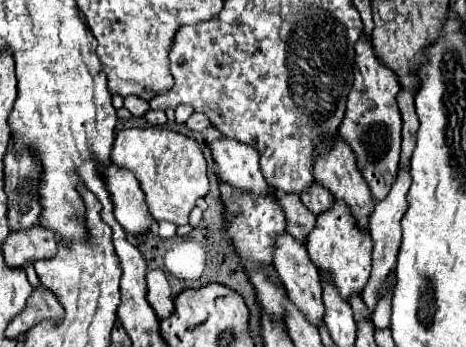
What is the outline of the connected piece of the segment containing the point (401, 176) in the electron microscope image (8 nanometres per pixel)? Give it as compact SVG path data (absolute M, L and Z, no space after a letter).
M400 167L398 169L398 177L396 177L396 183L392 185L388 197L384 201L378 201L372 215L370 215L370 235L372 235L372 241L374 241L374 251L372 251L372 275L370 275L370 281L368 285L364 287L362 291L362 299L364 303L374 309L376 303L378 303L378 297L376 297L376 289L380 287L380 283L386 279L386 275L396 267L396 255L400 251L400 243L402 243L402 215L406 213L406 191L410 189L410 167Z

